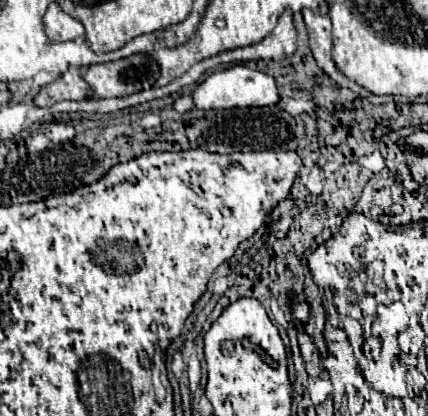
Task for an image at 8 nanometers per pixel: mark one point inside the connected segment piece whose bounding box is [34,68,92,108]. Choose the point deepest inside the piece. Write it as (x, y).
(70, 86)

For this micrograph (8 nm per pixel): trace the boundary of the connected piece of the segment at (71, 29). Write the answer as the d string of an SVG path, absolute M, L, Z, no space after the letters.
M52 2L44 14L44 32L50 42L68 42L68 40L82 40L84 26L76 22L72 16L64 14L56 2Z

